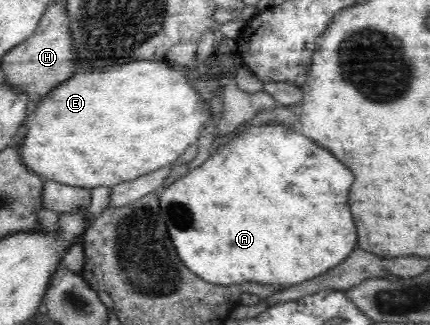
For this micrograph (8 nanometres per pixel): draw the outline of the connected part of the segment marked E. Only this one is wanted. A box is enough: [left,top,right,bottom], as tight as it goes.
[19,61,211,189]

